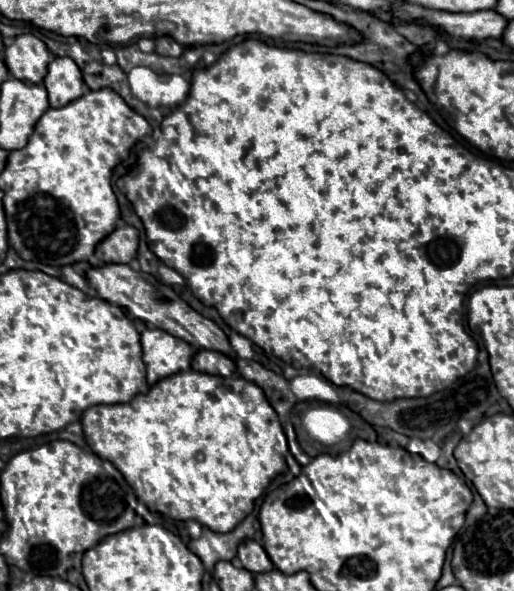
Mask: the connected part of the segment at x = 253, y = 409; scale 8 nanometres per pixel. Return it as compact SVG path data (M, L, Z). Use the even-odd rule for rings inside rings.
M188 370L188 372L178 372L174 376L162 378L160 382L156 382L144 396L138 394L134 396L130 402L126 404L100 404L100 406L92 406L82 414L82 428L84 428L84 436L86 442L90 446L90 450L94 454L98 454L102 460L108 460L112 464L116 464L116 468L120 468L122 476L128 480L128 484L132 484L132 488L136 490L136 496L142 504L146 504L152 512L160 512L168 518L174 520L196 520L202 526L212 528L214 532L230 532L232 528L236 528L252 510L254 500L268 488L268 484L284 470L288 470L285 457L289 453L287 438L278 422L278 416L274 412L274 408L268 404L262 388L258 388L254 382L244 380L242 376L212 376L206 372L196 372L196 370Z

